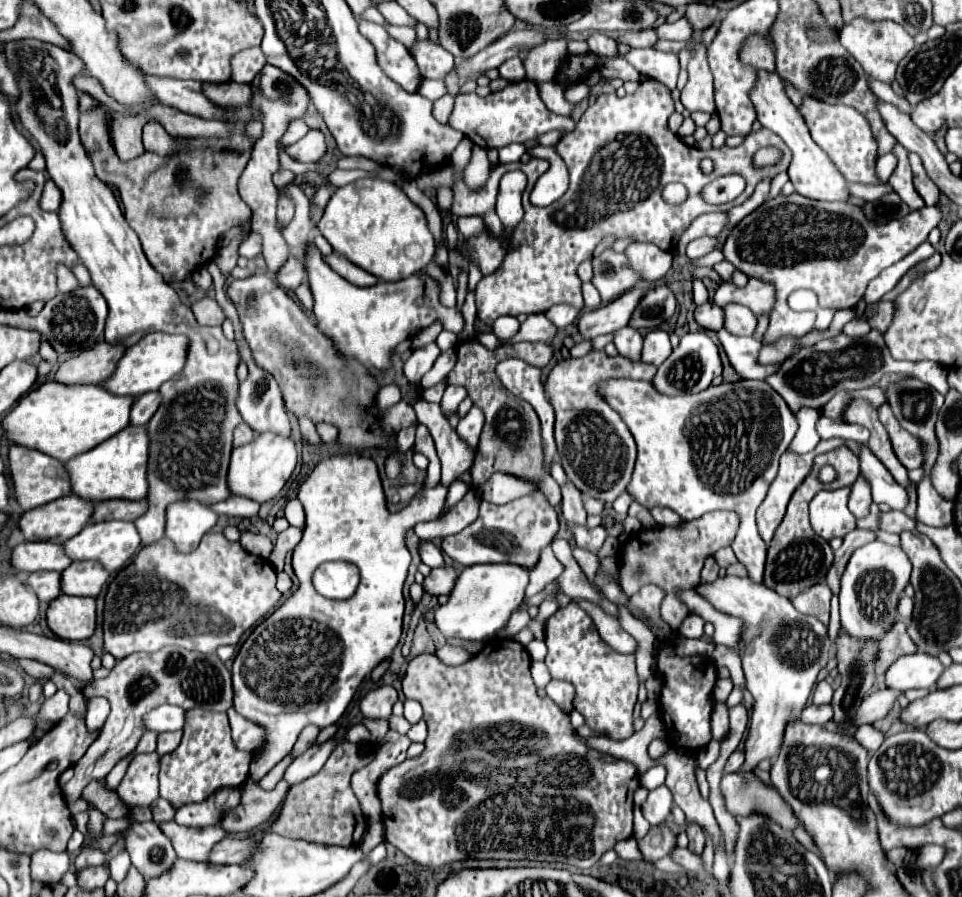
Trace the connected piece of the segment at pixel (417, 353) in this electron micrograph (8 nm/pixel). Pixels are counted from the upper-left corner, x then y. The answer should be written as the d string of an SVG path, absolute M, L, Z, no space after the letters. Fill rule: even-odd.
M428 343L424 347L418 347L412 351L410 359L404 365L404 375L408 377L410 383L420 385L420 379L424 373L428 373L436 361L436 357L440 355L440 349L436 343Z

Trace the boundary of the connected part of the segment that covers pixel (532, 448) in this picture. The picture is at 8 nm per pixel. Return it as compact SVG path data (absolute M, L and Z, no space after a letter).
M464 339L456 347L458 363L450 371L450 383L460 383L468 389L468 397L474 401L474 405L482 407L486 423L480 435L480 445L476 451L476 459L470 467L470 485L474 489L482 487L490 475L502 471L514 477L520 477L532 485L538 487L540 493L546 495L548 503L552 507L560 505L560 485L552 479L552 475L546 471L544 465L544 449L542 449L542 435L540 435L540 421L536 411L530 403L516 399L502 387L500 379L496 377L496 363L500 363L504 357L516 357L524 359L530 365L544 367L552 359L552 347L544 343L516 343L516 345L502 345L498 349L486 349L476 339Z

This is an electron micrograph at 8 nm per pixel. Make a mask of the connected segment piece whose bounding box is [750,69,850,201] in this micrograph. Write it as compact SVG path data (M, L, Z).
M760 69L758 83L756 83L754 91L750 93L750 99L756 107L758 121L762 123L762 127L780 135L782 141L792 151L792 161L790 161L787 173L790 175L790 181L796 187L796 193L800 193L808 199L818 199L818 201L846 201L850 197L846 179L834 167L830 157L812 141L804 119L798 115L798 109L794 107L794 103L788 99L788 95L784 91L782 79L776 73L766 73Z

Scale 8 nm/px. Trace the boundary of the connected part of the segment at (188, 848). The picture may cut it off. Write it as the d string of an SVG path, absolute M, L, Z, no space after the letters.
M176 821L160 825L162 831L170 837L174 851L180 859L190 861L208 861L216 843L220 843L228 833L222 827L182 827Z

